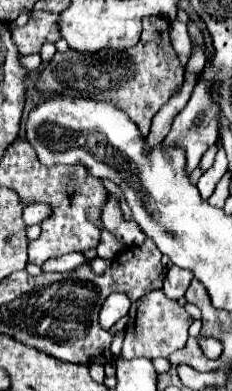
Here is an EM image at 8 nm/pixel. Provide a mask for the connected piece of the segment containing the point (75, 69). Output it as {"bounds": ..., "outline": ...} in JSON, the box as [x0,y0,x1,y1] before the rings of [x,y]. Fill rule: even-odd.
{"bounds":[35,16,183,136],"outline":[[[163,16],[143,18],[141,40],[127,50],[113,52],[101,50],[93,54],[83,54],[77,50],[57,52],[51,62],[47,62],[35,80],[35,90],[39,96],[69,96],[69,98],[93,98],[107,100],[119,110],[123,110],[141,132],[147,136],[151,128],[151,118],[155,112],[167,104],[169,96],[181,86],[183,66],[169,42],[169,20]],[[93,82],[121,82],[113,90],[93,90]]]}

